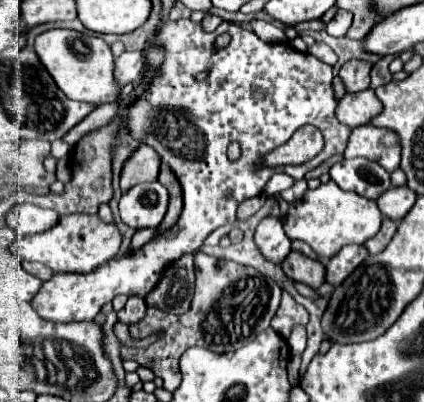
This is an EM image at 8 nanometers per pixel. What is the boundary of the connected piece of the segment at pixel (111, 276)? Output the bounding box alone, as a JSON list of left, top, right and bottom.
[30,18,350,322]

